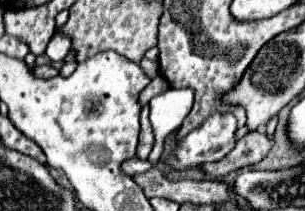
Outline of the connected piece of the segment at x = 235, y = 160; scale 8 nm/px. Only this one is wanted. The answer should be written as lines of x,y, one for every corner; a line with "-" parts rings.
257,129
257,131
247,133
243,139
239,139
235,149
225,159
221,159
217,163
205,163
203,169
211,177
223,177
231,171
245,167
245,165
259,163
269,153
271,147
273,147
273,139
265,131

